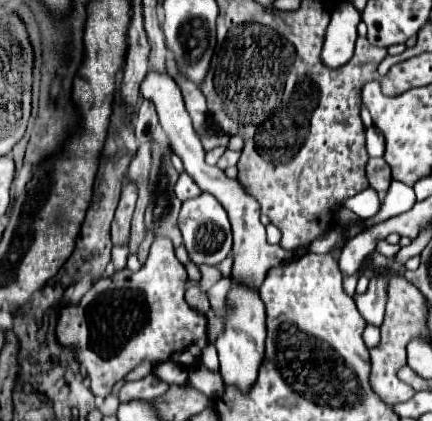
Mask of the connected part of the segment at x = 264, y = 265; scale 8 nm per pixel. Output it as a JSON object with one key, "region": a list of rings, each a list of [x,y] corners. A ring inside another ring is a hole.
{"region":[[[150,72],[142,82],[140,94],[154,102],[160,126],[164,128],[172,150],[182,158],[184,170],[188,172],[188,176],[200,186],[202,192],[210,192],[212,196],[216,196],[216,200],[228,212],[228,218],[230,218],[230,224],[232,224],[232,236],[234,236],[234,244],[232,244],[232,258],[234,258],[232,276],[234,276],[234,280],[258,288],[270,268],[280,266],[284,262],[290,262],[296,254],[284,250],[282,246],[268,244],[266,242],[266,230],[264,230],[264,226],[260,222],[260,204],[244,190],[244,186],[238,180],[228,178],[218,166],[208,166],[204,162],[206,152],[204,152],[202,142],[198,140],[198,136],[196,136],[194,128],[192,128],[192,120],[190,120],[190,116],[188,116],[188,112],[184,108],[184,98],[182,98],[180,88],[174,82],[174,78]]]}

